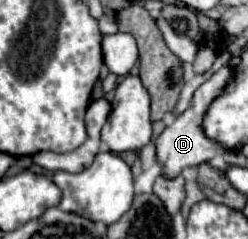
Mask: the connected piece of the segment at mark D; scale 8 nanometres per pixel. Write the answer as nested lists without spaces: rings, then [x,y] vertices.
[[[222,68],[218,70],[206,84],[202,84],[196,94],[194,94],[194,102],[192,106],[180,114],[176,118],[176,122],[172,126],[168,126],[158,138],[156,138],[156,158],[158,158],[158,164],[162,164],[162,176],[164,178],[176,178],[182,174],[184,168],[188,166],[198,166],[202,162],[210,162],[220,150],[222,146],[216,146],[216,142],[212,142],[210,138],[204,138],[204,130],[200,130],[200,118],[204,118],[204,110],[208,110],[212,98],[216,94],[220,94],[220,90],[224,88],[224,82],[228,80],[228,74],[230,74],[230,68]]]

